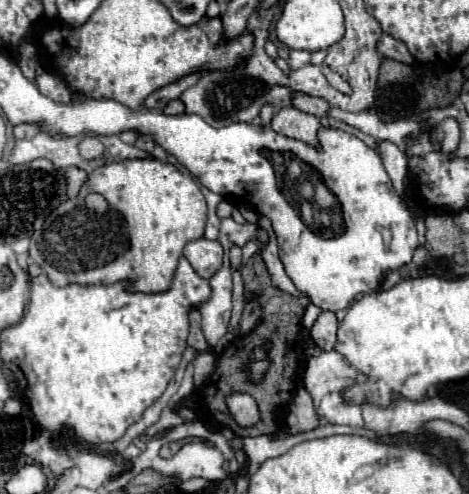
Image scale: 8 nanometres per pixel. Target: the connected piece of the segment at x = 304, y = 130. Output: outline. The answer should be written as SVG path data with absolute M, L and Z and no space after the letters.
M292 106L282 108L272 118L274 132L288 136L288 138L294 138L294 140L302 140L312 148L320 148L320 144L318 144L318 130L320 128L322 128L322 124L316 116L304 114Z

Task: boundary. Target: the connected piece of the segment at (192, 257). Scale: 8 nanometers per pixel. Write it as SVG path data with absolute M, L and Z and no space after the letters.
M198 238L198 240L192 240L192 242L186 244L184 256L192 264L196 274L208 280L208 278L212 278L220 270L224 250L222 250L218 240Z

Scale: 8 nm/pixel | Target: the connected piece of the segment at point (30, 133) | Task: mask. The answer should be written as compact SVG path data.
M18 124L18 126L14 126L16 138L34 138L38 132L40 132L38 124Z

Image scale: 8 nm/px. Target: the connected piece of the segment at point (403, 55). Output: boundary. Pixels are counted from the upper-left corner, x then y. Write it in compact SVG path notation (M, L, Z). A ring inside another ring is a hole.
M382 34L382 38L378 40L378 52L384 58L392 58L392 60L398 60L404 64L414 64L414 56L408 52L406 44L388 34Z

